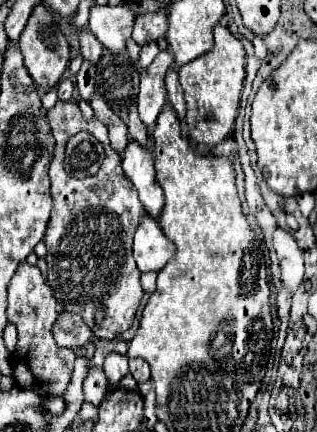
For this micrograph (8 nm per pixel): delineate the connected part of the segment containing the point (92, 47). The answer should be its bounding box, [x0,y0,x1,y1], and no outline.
[79,32,103,66]

